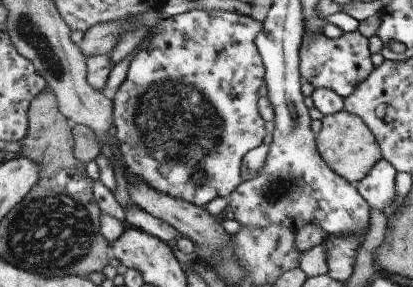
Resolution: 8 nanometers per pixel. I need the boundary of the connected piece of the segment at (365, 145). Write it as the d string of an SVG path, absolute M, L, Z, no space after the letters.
M342 110L324 116L321 122L317 145L322 157L329 162L330 169L334 169L338 175L356 185L368 176L374 165L383 158L380 142L370 126L366 125L366 121L350 111Z

